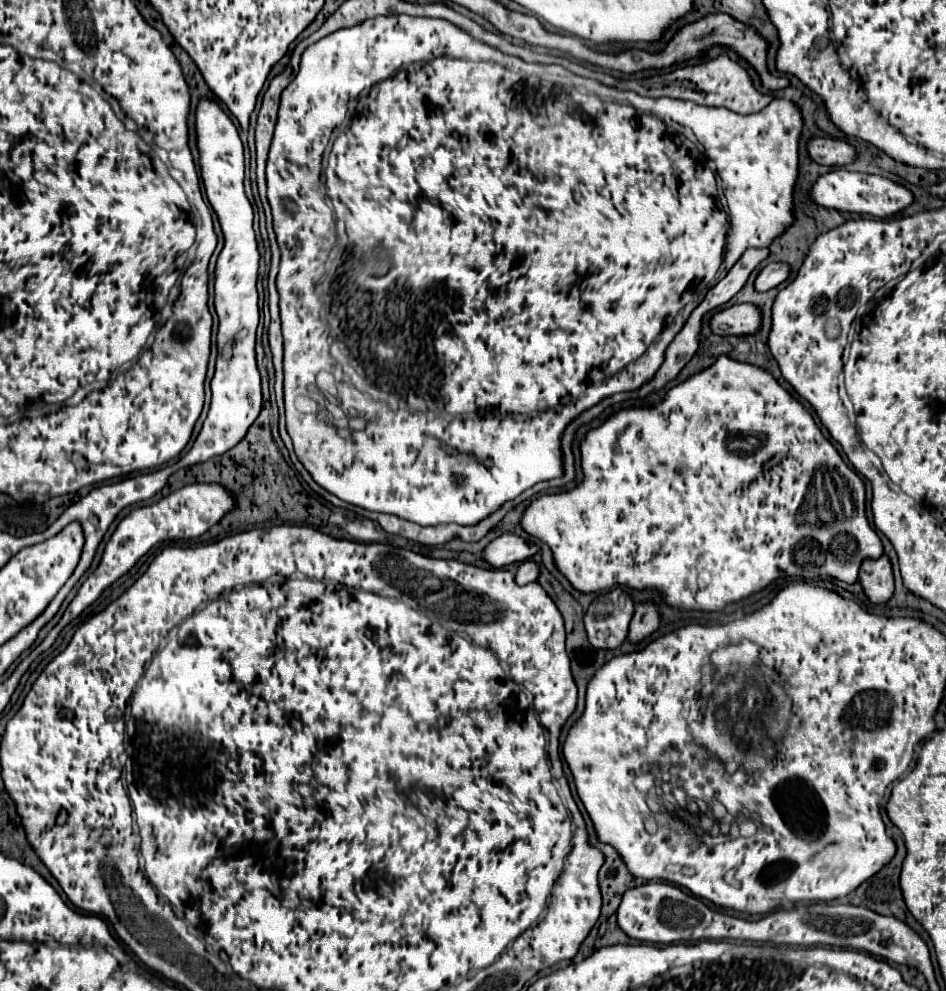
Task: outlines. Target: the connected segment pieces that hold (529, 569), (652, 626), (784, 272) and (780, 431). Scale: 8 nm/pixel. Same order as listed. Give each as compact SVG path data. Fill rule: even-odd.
M523 561L515 573L515 581L519 585L527 585L539 579L539 565L535 561Z
M651 601L637 603L633 621L629 625L629 639L633 643L637 643L637 641L649 637L659 627L659 621L661 621L661 615L659 615L659 609L655 603L651 603Z
M769 263L759 273L759 277L755 279L755 289L757 291L769 291L769 289L781 285L783 281L787 281L789 273L791 273L789 265L785 265L785 263Z
M721 355L709 369L695 373L687 381L669 389L665 401L651 409L621 409L619 413L611 415L603 425L591 429L581 443L581 459L583 459L583 473L585 479L581 487L571 491L561 491L556 494L543 494L535 499L523 519L521 525L527 533L545 541L555 557L555 565L559 571L571 581L571 585L583 593L611 589L617 585L633 587L633 589L659 589L665 595L665 601L675 607L683 609L703 609L715 611L723 609L731 601L739 601L761 587L769 585L773 579L785 575L795 577L835 577L845 583L853 583L857 579L861 561L867 557L881 557L883 545L879 535L867 521L865 515L865 483L861 477L845 465L839 457L837 449L825 439L821 429L815 425L811 413L795 401L767 371L753 367L749 363L733 361ZM815 471L839 471L843 481L813 481Z

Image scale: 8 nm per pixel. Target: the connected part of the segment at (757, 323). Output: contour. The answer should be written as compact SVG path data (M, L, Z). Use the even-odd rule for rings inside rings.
M743 303L743 305L733 305L723 311L719 311L711 319L711 329L717 335L753 335L761 331L761 321L763 313L757 305L753 303Z

